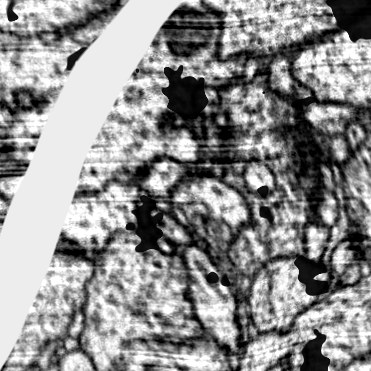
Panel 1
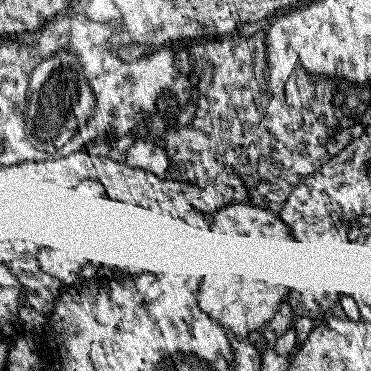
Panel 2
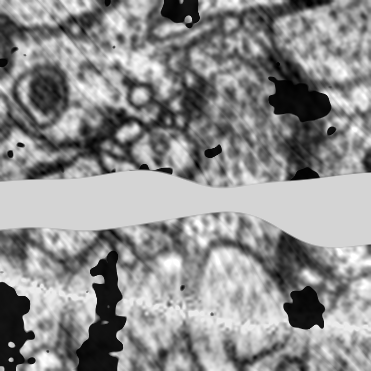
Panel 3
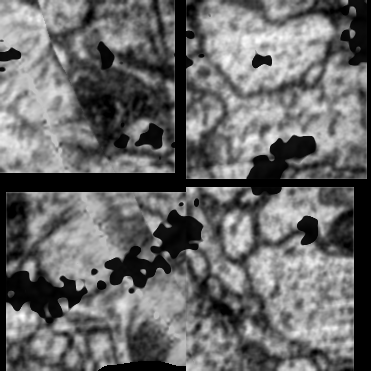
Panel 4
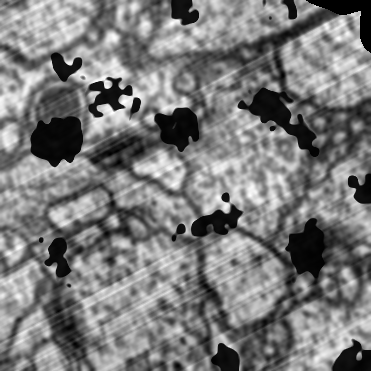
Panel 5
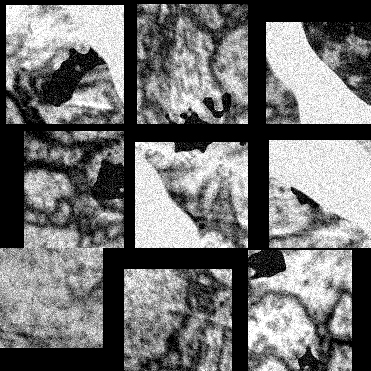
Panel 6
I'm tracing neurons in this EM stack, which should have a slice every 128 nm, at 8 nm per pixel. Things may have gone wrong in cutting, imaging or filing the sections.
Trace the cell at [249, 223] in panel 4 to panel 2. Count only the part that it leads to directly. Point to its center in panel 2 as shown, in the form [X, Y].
[247, 359]

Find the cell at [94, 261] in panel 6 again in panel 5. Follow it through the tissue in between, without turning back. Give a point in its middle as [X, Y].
[51, 19]

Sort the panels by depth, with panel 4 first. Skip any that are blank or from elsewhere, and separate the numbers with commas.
4, 6, 1, 3, 5, 2

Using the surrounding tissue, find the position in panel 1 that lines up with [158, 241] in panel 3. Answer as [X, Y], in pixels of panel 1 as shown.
[202, 240]

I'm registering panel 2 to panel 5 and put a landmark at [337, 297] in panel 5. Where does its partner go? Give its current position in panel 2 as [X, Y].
[345, 302]

